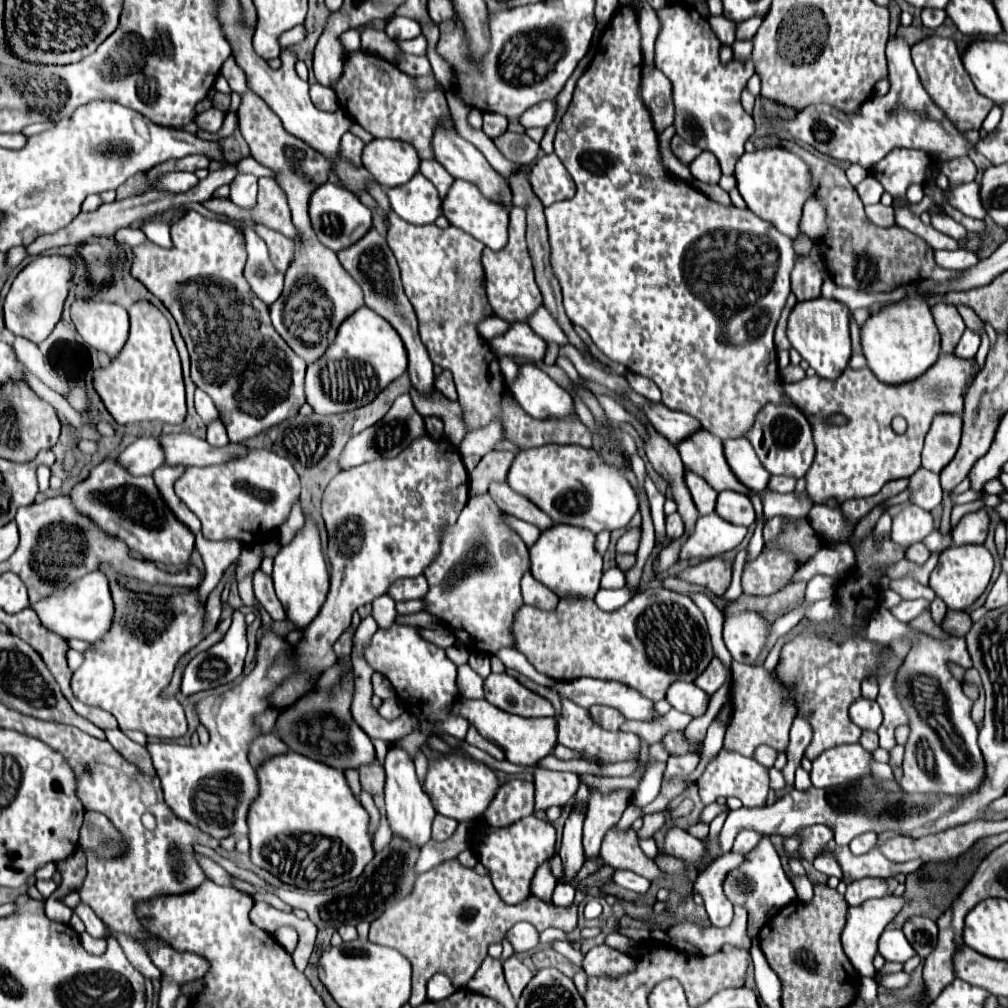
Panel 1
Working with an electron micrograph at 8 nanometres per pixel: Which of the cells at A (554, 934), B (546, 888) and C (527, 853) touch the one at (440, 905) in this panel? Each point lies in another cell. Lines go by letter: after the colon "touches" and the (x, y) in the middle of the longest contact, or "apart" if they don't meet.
A: touches (555, 928)
B: touches (540, 898)
C: touches (501, 897)

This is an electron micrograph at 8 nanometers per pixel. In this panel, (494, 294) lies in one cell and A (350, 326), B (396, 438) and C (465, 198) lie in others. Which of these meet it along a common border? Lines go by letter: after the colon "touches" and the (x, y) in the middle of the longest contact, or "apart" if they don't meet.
A: apart
B: apart
C: touches (507, 236)

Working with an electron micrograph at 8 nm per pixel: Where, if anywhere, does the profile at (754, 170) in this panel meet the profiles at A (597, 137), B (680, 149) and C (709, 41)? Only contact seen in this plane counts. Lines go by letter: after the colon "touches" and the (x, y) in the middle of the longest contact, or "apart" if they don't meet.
A: touches (770, 223)
B: apart
C: touches (737, 163)

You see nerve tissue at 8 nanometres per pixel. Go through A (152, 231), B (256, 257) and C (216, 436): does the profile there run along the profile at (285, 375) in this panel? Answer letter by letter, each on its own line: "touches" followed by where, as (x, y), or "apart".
A: touches (162, 246)
B: touches (246, 278)
C: touches (225, 429)

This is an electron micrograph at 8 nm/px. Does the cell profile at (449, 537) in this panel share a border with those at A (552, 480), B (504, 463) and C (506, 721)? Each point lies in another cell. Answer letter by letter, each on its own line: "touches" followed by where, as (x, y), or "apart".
A: apart
B: touches (479, 494)
C: apart

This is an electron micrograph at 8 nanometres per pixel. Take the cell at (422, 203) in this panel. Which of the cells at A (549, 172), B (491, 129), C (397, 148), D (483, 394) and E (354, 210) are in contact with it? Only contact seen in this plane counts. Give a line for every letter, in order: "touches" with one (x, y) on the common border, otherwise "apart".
A: apart
B: apart
C: touches (405, 183)
D: touches (409, 222)
E: apart

